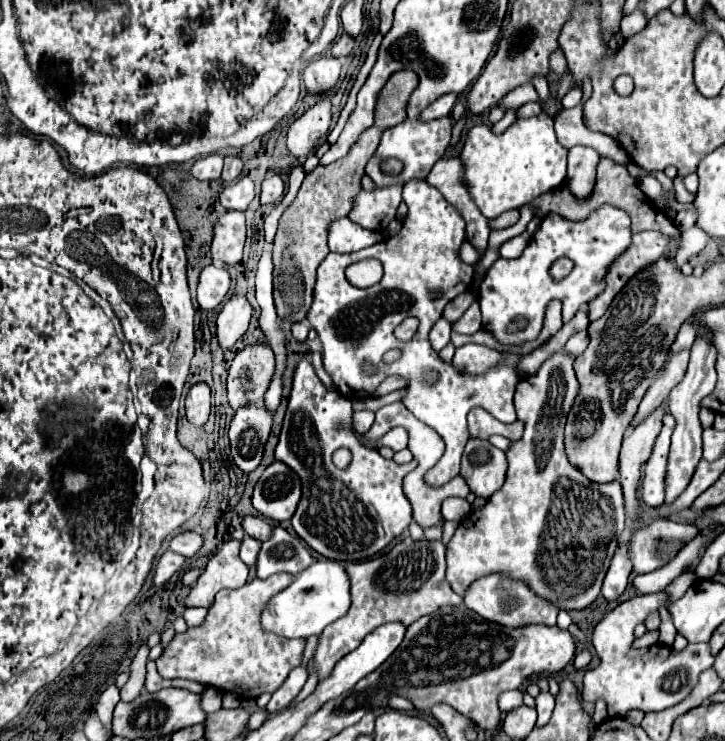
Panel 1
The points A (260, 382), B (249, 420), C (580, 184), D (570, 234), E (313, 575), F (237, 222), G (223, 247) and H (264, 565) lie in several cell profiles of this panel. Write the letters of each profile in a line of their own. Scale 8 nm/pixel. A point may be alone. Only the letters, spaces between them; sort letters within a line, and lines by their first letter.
A
B
C
D
E
F G
H

